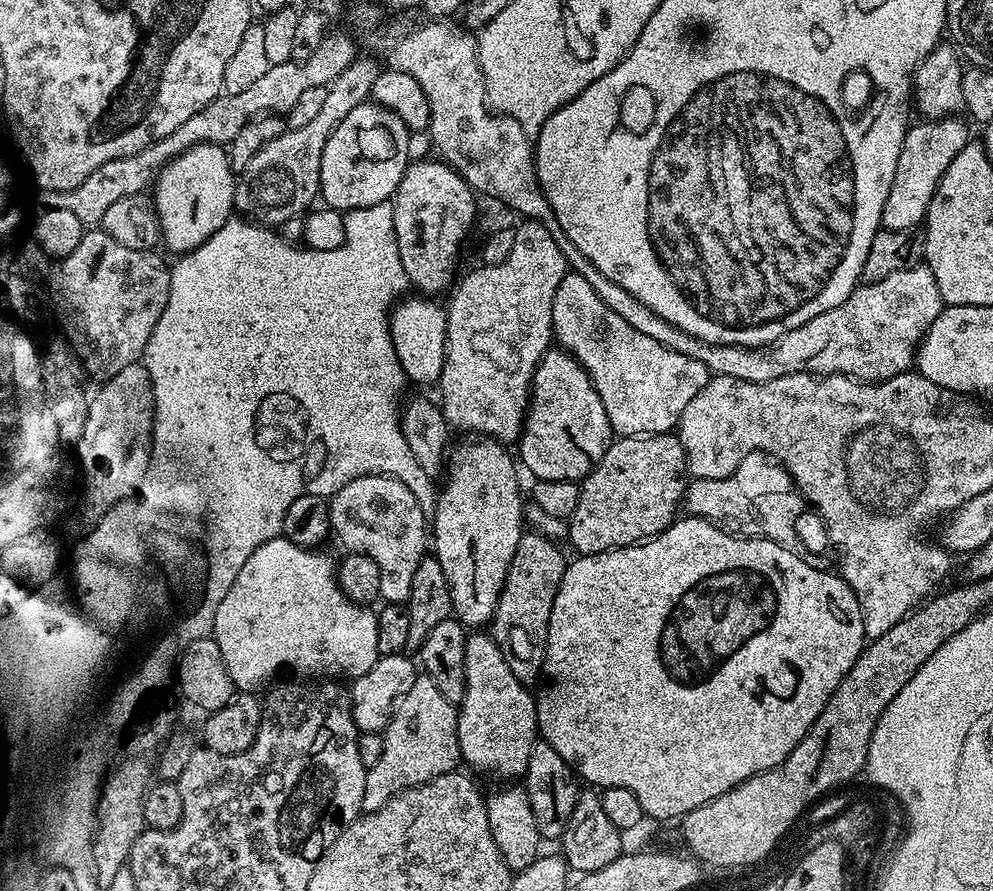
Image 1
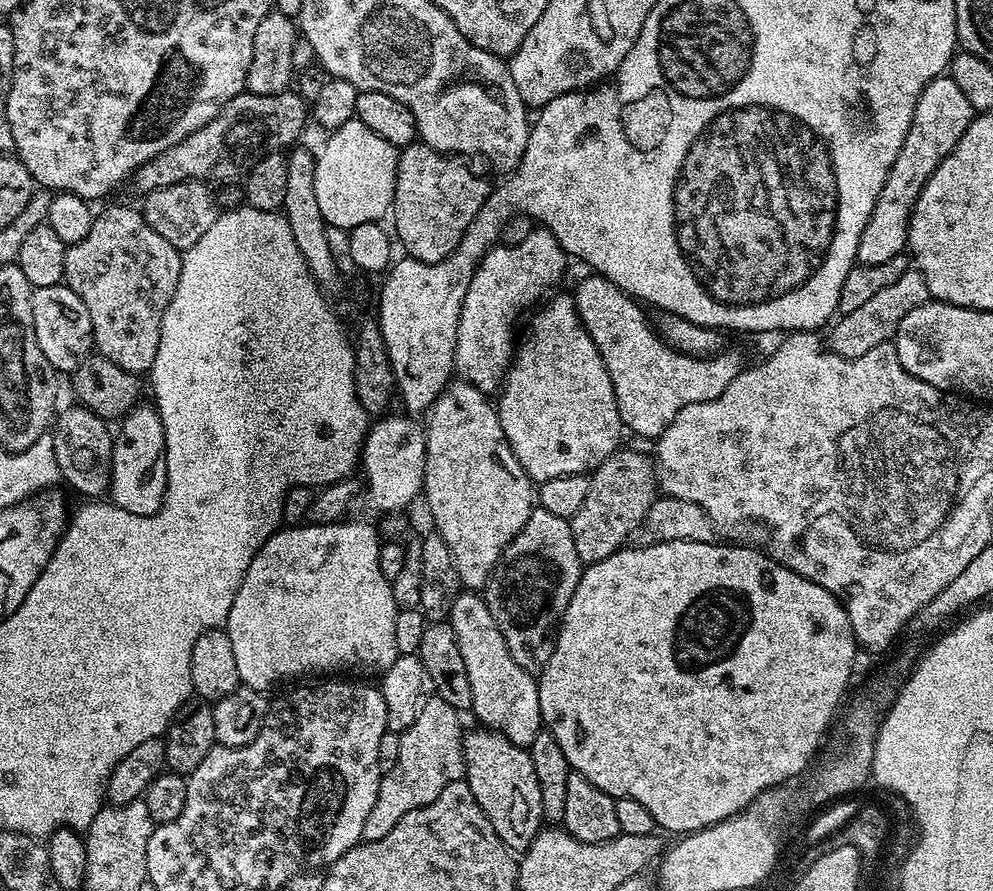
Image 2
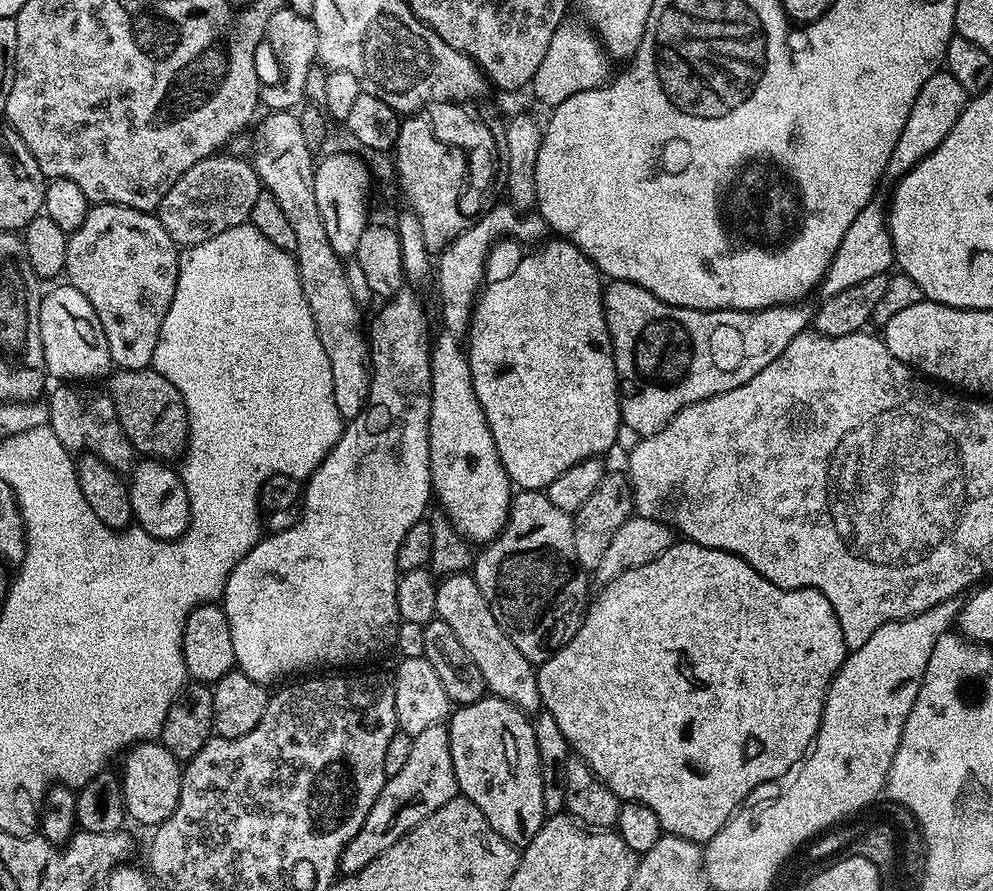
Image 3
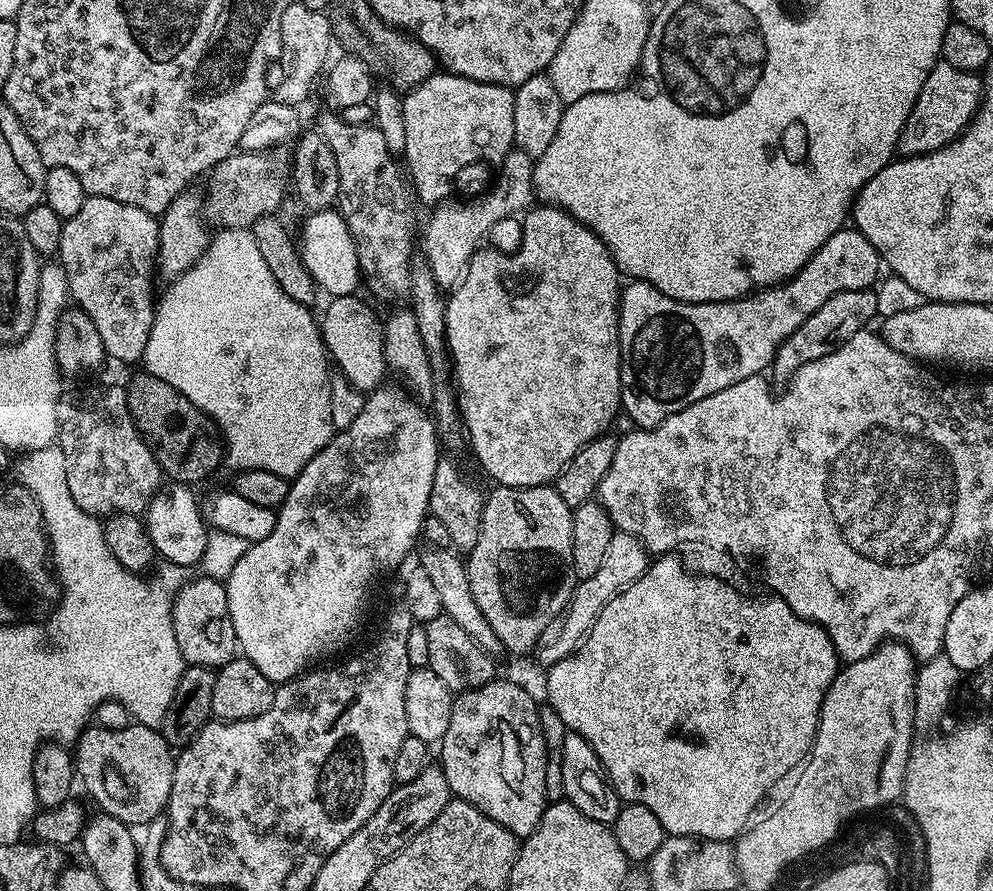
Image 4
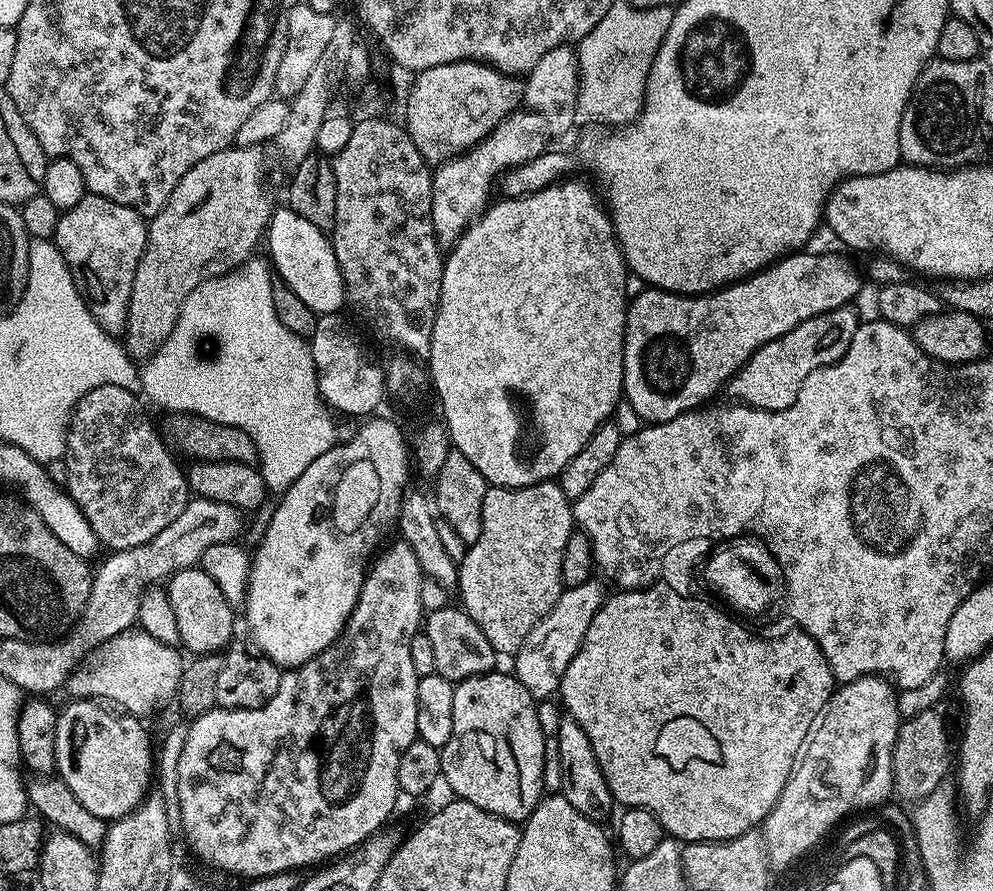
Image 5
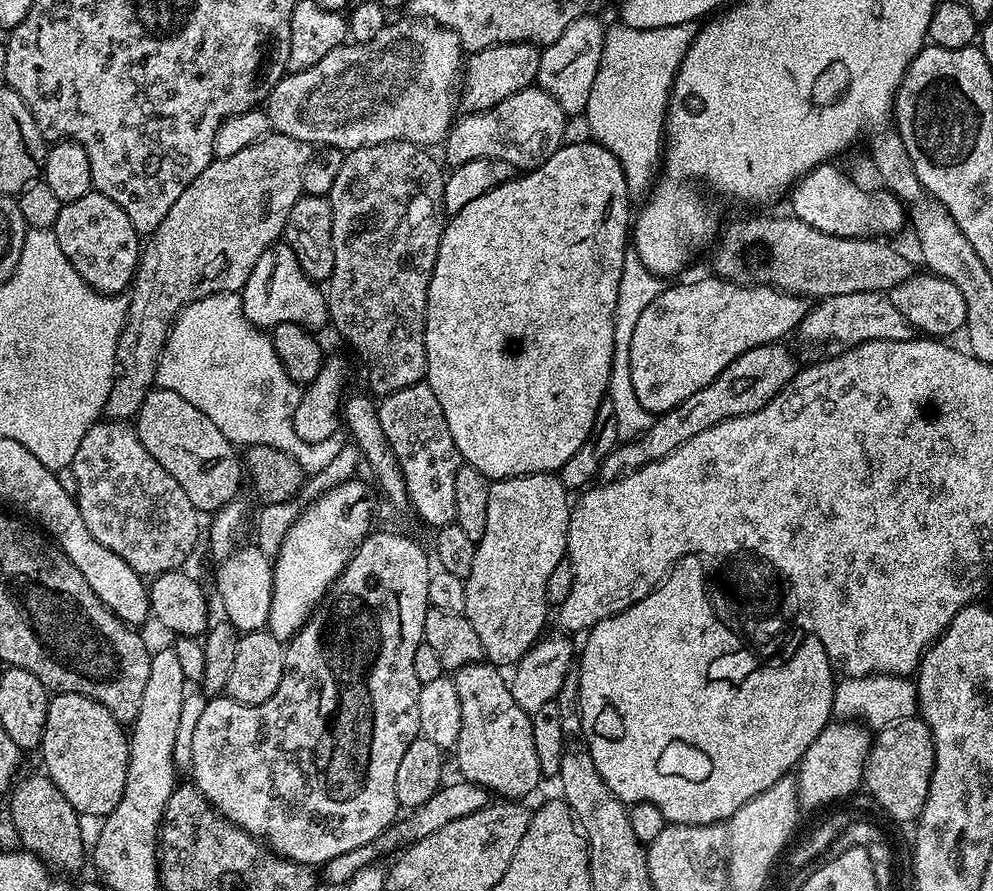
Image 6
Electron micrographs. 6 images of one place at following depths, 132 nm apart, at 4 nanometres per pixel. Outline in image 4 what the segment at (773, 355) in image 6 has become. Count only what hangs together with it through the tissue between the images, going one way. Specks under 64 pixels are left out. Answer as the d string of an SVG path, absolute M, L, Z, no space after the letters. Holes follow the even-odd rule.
M872 288L862 290L842 290L842 294L834 294L834 298L826 298L786 342L782 342L780 349L776 351L776 356L770 365L771 379L787 382L792 379L797 368L806 366L806 362L814 362L826 354L830 354L838 346L842 346L854 334L865 331L869 327L871 320L875 321L876 315L876 294Z

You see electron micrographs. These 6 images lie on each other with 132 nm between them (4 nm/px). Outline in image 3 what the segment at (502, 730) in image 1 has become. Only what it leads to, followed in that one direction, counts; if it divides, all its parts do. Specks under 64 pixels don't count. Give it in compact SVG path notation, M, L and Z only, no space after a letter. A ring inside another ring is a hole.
M455 572L452 576L443 577L436 586L435 615L450 630L454 630L458 642L470 658L474 658L474 666L482 670L484 687L489 693L506 702L510 702L515 708L529 714L541 711L542 705L538 694L538 682L536 681L537 669L526 658L522 658L518 646L510 642L508 635L498 626L498 618L490 610L490 602L486 602L486 594L478 590L478 582L475 575L468 572Z

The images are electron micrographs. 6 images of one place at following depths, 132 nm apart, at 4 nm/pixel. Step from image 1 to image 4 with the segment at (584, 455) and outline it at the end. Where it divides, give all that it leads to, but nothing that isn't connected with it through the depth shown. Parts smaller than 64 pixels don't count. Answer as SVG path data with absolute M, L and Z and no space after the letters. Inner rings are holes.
M551 206L533 207L523 213L524 229L520 232L520 245L516 252L507 256L496 248L477 248L468 263L464 279L451 289L444 305L446 314L446 352L450 357L451 375L456 375L454 391L456 406L460 413L462 428L468 431L468 444L476 455L484 472L497 485L505 488L529 488L539 484L551 485L556 476L590 441L598 439L609 431L621 411L620 402L620 293L622 273L616 267L607 246L599 240L582 222L578 222L568 212Z

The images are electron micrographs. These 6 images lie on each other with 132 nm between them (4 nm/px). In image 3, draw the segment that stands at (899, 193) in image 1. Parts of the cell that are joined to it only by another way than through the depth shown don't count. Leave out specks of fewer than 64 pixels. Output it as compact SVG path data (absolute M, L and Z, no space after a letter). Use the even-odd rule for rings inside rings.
M947 70L933 74L918 90L918 98L914 98L914 106L910 106L910 114L906 118L906 126L902 126L902 134L898 134L898 142L894 142L894 154L890 154L890 162L884 171L885 177L899 178L911 170L922 158L926 158L950 134L954 122L962 114L970 94L958 86L958 78L954 78ZM873 202L866 205L854 218L850 230L846 230L846 238L838 246L830 266L826 270L824 279L818 285L818 292L821 297L833 296L841 290L847 290L850 286L858 286L858 282L866 282L866 278L883 276L894 264L892 254L892 239L886 219L886 208L883 203Z

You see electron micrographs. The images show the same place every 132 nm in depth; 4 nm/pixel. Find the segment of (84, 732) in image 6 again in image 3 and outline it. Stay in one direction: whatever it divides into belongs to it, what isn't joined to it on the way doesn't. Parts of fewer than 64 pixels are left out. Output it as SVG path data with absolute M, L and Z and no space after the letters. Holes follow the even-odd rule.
M145 742L133 744L123 753L124 773L119 773L118 783L124 795L124 811L140 824L159 826L174 814L180 797L180 777L182 775L181 761L166 750L166 746L159 742Z

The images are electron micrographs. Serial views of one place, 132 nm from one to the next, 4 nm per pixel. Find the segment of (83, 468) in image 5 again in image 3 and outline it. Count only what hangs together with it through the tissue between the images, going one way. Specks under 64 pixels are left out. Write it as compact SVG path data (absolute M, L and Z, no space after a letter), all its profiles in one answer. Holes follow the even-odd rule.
M60 382L55 386L57 388L52 393L49 391L49 396L46 396L48 424L62 442L62 446L68 448L72 454L91 453L117 470L131 469L134 464L134 449L118 422L114 402L107 391L100 389L99 392L96 388L73 386L68 382Z

